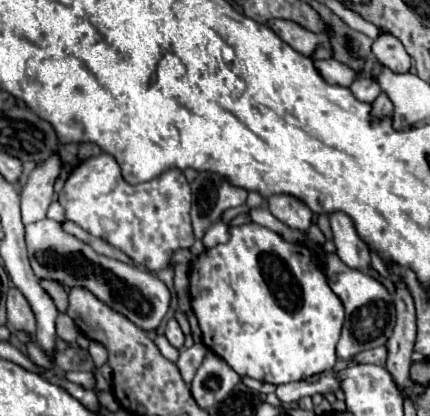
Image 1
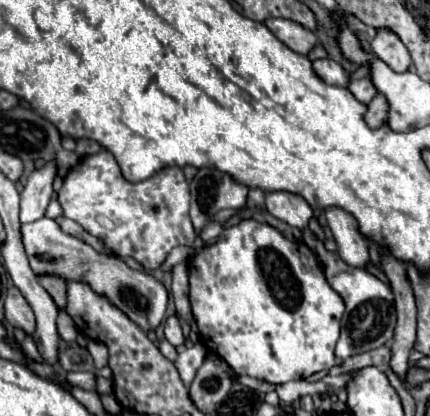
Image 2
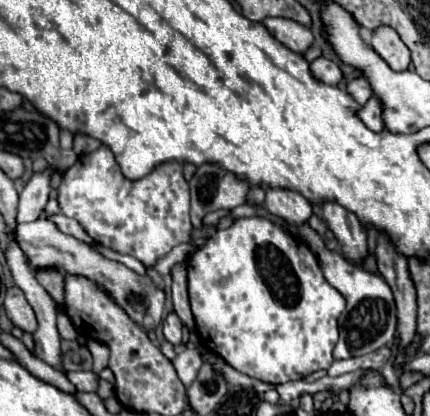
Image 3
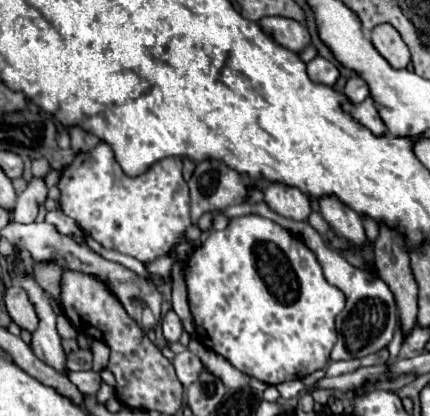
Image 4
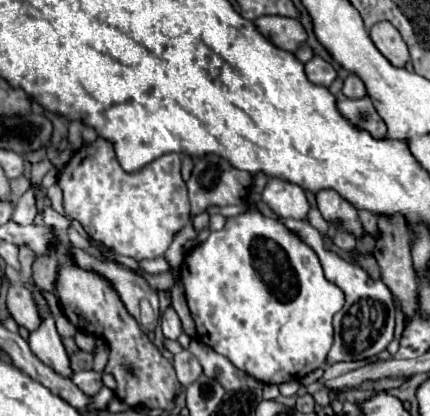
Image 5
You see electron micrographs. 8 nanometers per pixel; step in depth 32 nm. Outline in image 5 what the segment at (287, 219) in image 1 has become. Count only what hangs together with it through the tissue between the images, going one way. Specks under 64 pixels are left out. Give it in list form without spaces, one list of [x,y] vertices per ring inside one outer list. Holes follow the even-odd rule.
[[[268,178],[262,192],[262,202],[280,218],[304,220],[308,214],[308,200],[298,184],[286,182],[282,178]]]

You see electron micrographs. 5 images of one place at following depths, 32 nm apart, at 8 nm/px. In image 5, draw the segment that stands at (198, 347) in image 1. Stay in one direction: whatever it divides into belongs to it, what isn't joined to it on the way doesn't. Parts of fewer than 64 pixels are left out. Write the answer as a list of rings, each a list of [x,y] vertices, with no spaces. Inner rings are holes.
[[[187,349],[182,350],[180,354],[174,356],[174,370],[178,376],[178,382],[186,388],[192,382],[196,382],[202,376],[203,370],[200,362],[196,360],[196,356]]]

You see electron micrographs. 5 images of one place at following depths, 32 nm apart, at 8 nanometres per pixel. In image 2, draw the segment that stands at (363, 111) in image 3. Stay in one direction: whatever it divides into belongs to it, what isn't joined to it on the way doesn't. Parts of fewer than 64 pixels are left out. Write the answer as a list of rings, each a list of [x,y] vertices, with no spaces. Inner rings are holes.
[[[374,96],[368,106],[366,106],[366,114],[364,114],[364,120],[370,128],[380,128],[386,120],[386,114],[388,114],[388,102],[384,100],[384,96]]]

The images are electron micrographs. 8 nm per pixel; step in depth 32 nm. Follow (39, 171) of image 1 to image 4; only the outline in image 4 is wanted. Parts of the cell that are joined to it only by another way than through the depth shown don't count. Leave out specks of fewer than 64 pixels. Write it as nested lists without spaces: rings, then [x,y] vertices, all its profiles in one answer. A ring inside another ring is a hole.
[[[32,178],[28,188],[16,200],[16,208],[14,208],[12,220],[20,222],[20,224],[34,222],[36,216],[38,216],[38,206],[46,200],[46,194],[48,194],[48,188],[46,188],[44,180]]]

